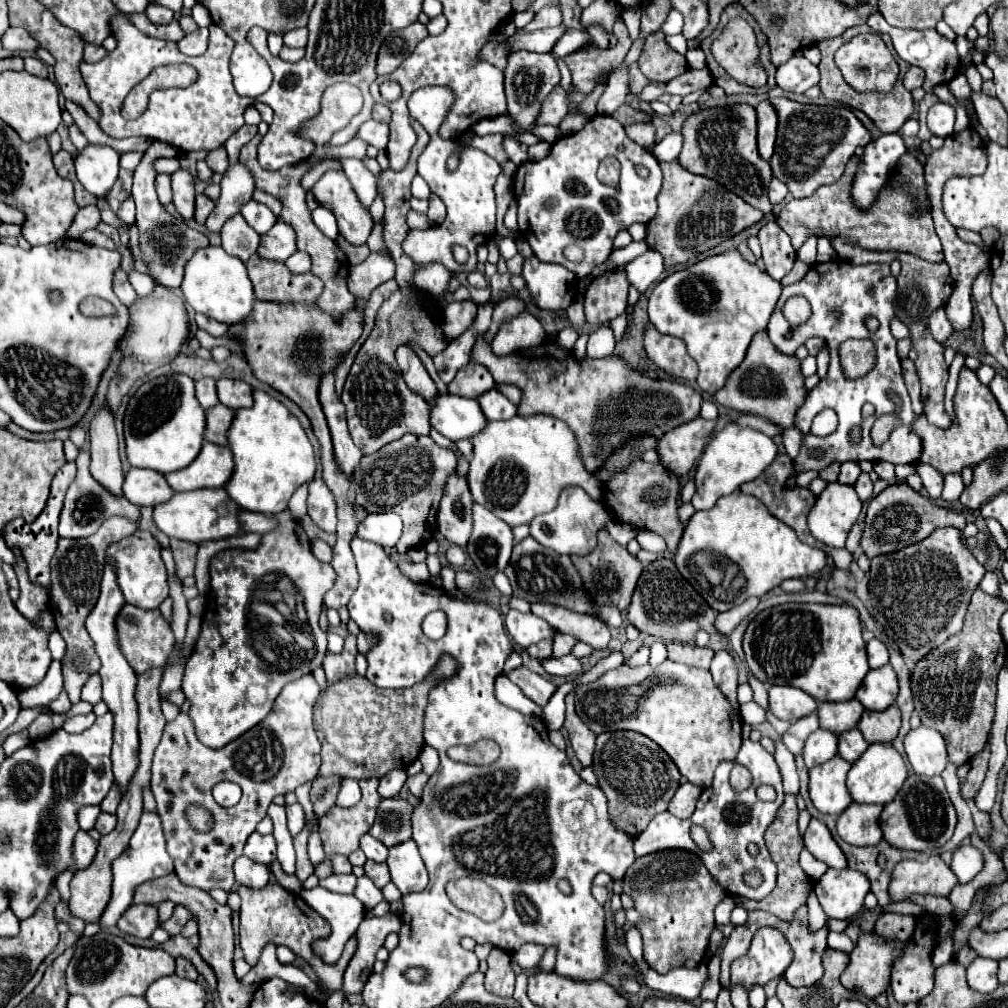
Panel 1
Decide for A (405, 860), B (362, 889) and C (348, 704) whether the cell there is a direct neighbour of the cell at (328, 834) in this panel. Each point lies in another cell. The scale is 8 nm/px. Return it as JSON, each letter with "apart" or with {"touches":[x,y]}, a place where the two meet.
{"A":"apart","B":"apart","C":{"touches":[368,779]}}

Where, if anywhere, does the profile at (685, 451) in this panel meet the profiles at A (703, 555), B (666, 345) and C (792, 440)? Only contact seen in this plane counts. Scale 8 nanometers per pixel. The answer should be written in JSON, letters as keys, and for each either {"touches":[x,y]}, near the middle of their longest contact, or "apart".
{"A":"apart","B":"apart","C":"apart"}

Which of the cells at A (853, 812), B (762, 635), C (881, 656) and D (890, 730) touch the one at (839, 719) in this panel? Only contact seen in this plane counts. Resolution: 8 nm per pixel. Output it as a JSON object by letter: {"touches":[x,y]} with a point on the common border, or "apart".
{"A":"apart","B":{"touches":[837,701]},"C":"apart","D":{"touches":[860,718]}}

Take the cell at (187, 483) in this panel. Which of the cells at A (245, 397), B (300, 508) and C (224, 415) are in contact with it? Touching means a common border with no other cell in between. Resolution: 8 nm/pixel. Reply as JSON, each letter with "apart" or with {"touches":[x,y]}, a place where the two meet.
{"A":"apart","B":"apart","C":{"touches":[215,443]}}

